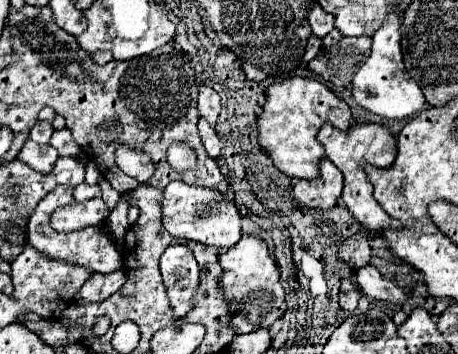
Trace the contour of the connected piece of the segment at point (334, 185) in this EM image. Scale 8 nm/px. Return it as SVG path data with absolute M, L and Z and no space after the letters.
M324 158L320 162L320 178L316 180L294 180L294 198L308 208L330 210L336 206L342 194L342 172Z

